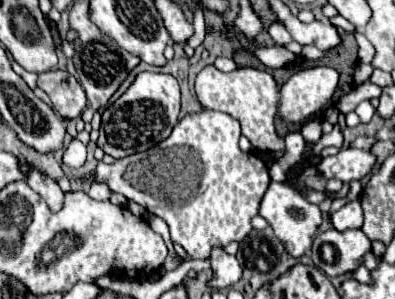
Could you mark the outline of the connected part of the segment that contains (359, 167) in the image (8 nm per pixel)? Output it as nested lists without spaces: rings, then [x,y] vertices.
[[[342,148],[338,154],[322,158],[316,170],[326,180],[338,178],[342,182],[350,182],[350,180],[362,180],[372,170],[372,166],[374,166],[374,156],[368,150]]]

